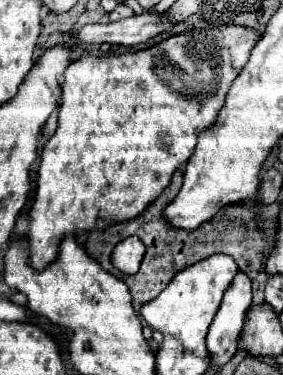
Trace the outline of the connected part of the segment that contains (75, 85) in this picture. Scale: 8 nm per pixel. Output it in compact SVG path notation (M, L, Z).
M237 25L193 29L169 37L151 49L111 57L87 55L67 67L59 125L43 149L37 195L25 233L29 241L29 263L35 271L43 271L57 259L59 243L65 237L81 237L93 229L103 231L115 223L137 219L161 195L171 183L173 171L189 161L197 143L195 135L215 121L231 83L241 73L257 39L259 35L253 29L241 29Z

